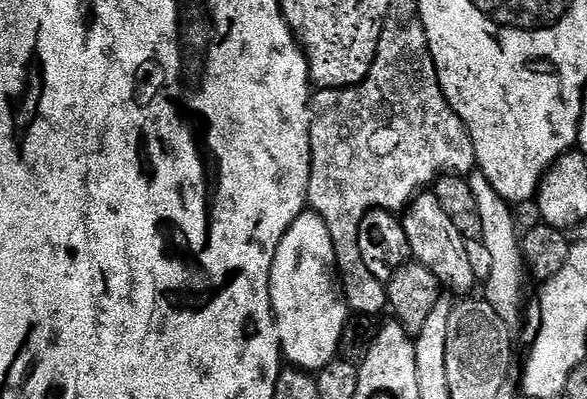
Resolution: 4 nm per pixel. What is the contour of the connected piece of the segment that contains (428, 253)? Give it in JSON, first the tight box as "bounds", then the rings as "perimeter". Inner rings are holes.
{"bounds":[400,191,476,295],"perimeter":[[[423,191],[410,202],[408,208],[400,217],[404,227],[404,235],[408,235],[410,244],[410,256],[418,261],[435,279],[440,282],[443,290],[451,289],[458,295],[470,295],[476,284],[476,278],[472,271],[472,263],[468,263],[467,238],[456,231],[452,219],[444,215],[444,207],[440,207],[440,199],[433,191]]]}

